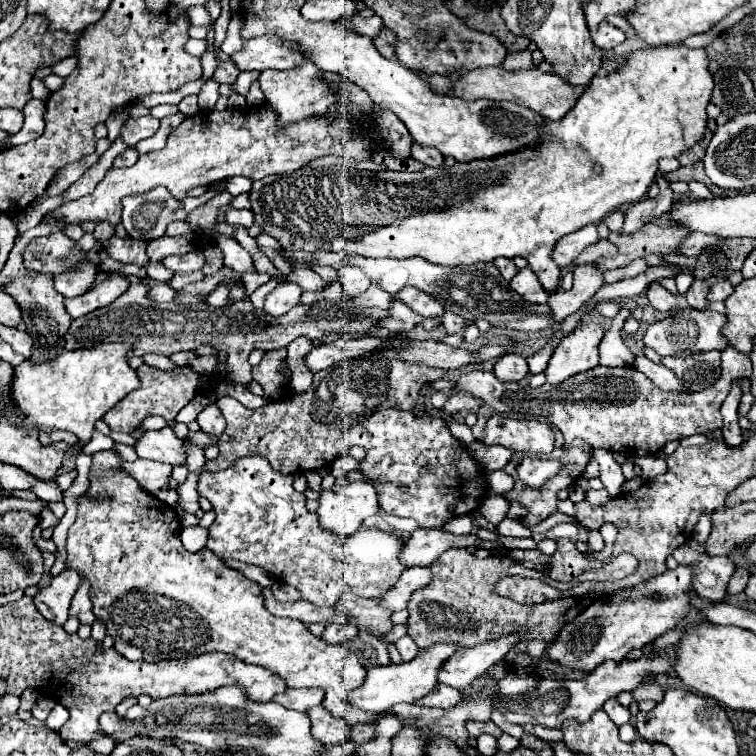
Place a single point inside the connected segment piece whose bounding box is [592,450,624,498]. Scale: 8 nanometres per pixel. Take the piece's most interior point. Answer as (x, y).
(611, 475)

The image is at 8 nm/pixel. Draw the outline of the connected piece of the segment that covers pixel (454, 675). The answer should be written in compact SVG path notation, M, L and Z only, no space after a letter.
M508 634L496 640L476 644L472 648L462 648L442 666L438 678L442 684L462 690L470 686L472 680L482 676L490 666L504 660L508 650L516 642L518 642L518 634Z

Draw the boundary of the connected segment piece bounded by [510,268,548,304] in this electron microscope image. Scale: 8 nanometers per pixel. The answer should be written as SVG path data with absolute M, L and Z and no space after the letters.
M522 268L518 276L514 276L514 282L510 282L510 288L530 304L546 304L548 300L548 294L544 292L544 288L540 288L538 278L534 278L534 272L530 272L528 268Z

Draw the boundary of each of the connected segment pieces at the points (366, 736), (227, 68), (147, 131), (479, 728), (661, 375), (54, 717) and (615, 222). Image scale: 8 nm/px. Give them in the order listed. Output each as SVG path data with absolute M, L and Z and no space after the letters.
M356 724L356 726L352 726L348 740L350 742L356 742L356 744L364 744L364 742L368 742L372 738L372 734L374 734L374 726Z
M226 60L226 62L220 62L218 64L218 68L214 70L212 80L216 80L218 84L232 84L238 74L240 74L240 70L234 68L234 62L232 60Z
M154 116L128 118L128 120L122 124L120 138L122 138L122 142L124 142L128 148L134 148L140 140L154 136L156 130L158 130L158 126L160 126L160 120L156 120Z
M470 722L470 724L466 724L466 728L468 728L468 734L474 738L478 738L480 734L490 734L490 736L498 738L502 734L502 730L494 722Z
M638 354L634 356L634 364L632 364L636 370L640 370L644 376L648 376L660 390L666 390L666 392L674 392L674 390L686 390L682 388L682 382L662 364L654 364L652 360L648 360L644 354Z
M56 704L54 710L50 712L48 720L46 720L46 726L48 726L50 730L58 730L66 720L68 720L68 712L66 712L66 708L64 708L62 704Z
M620 211L610 213L604 219L604 222L611 232L618 232L622 229L624 223L624 214Z

